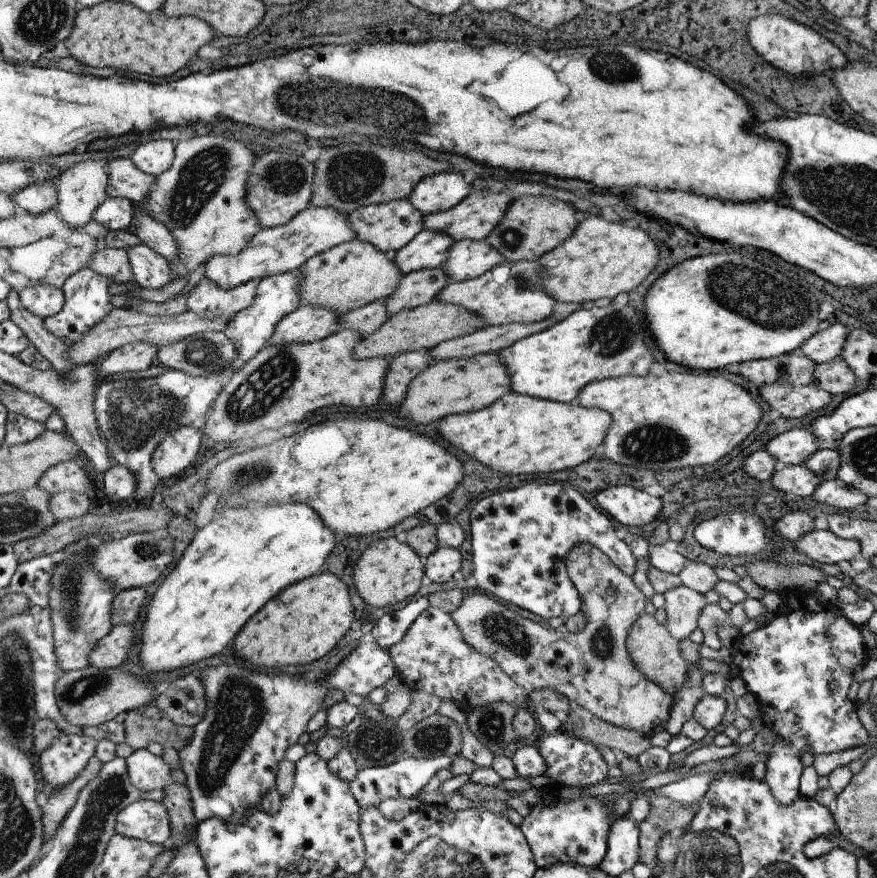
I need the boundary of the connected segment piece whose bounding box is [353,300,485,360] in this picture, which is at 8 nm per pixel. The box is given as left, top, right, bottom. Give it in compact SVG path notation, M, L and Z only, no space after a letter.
M437 300L410 310L401 310L388 318L382 328L377 328L372 334L365 336L362 342L353 348L353 358L386 359L396 354L410 351L429 350L441 342L463 337L484 328L483 319L467 311L464 307L439 303Z

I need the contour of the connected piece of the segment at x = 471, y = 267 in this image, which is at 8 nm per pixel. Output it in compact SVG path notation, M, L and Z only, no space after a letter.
M464 239L450 245L445 263L440 268L450 282L465 281L478 278L504 261L500 252L484 239Z

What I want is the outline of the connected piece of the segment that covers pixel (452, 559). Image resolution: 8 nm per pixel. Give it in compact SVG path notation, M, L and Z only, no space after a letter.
M439 546L424 560L425 574L432 582L448 582L461 564L462 554L459 549Z

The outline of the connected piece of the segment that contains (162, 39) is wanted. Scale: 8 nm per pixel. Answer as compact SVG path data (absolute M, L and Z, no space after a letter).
M106 1L96 7L79 10L70 40L66 39L64 44L82 64L164 78L184 68L188 60L216 35L215 30L200 17L190 14L185 17L167 17L161 10L147 13L133 4Z

